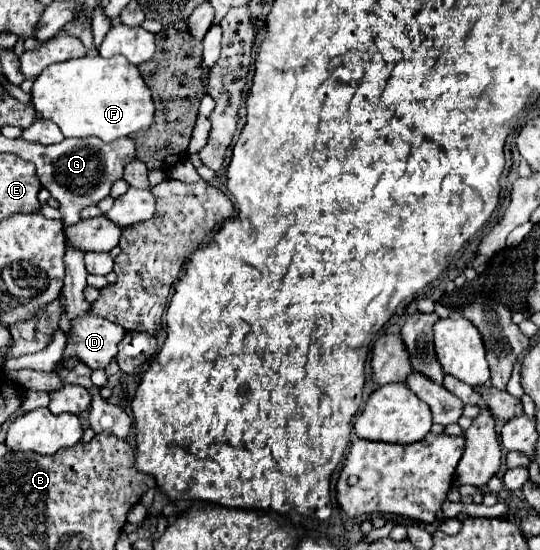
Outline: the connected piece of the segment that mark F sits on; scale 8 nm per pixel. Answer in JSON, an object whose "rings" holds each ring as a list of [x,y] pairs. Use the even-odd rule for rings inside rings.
{"rings":[[[85,55],[59,65],[49,65],[35,79],[31,99],[37,115],[57,123],[65,137],[99,137],[105,143],[149,129],[155,117],[155,103],[149,87],[139,69],[123,55],[111,59]]]}

